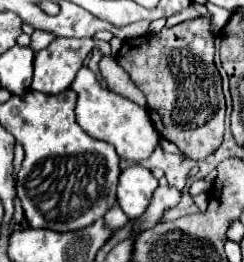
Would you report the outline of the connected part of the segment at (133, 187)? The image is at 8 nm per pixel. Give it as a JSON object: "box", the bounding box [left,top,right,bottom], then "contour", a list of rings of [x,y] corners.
{"box":[118,164,158,216],"contour":[[[138,164],[124,168],[118,180],[118,202],[124,214],[140,216],[146,210],[156,186],[158,180],[148,168],[142,168]]]}

